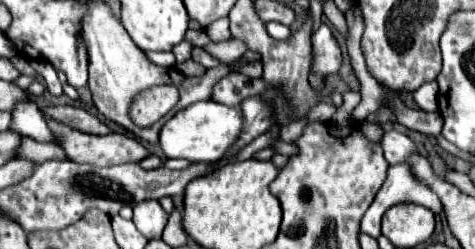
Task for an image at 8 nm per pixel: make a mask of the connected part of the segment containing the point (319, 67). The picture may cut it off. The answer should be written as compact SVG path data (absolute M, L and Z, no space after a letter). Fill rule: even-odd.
M322 24L318 28L318 32L314 34L312 46L314 46L312 72L318 72L322 76L336 74L342 66L342 50L340 50L336 38L332 36L332 30L326 24Z

